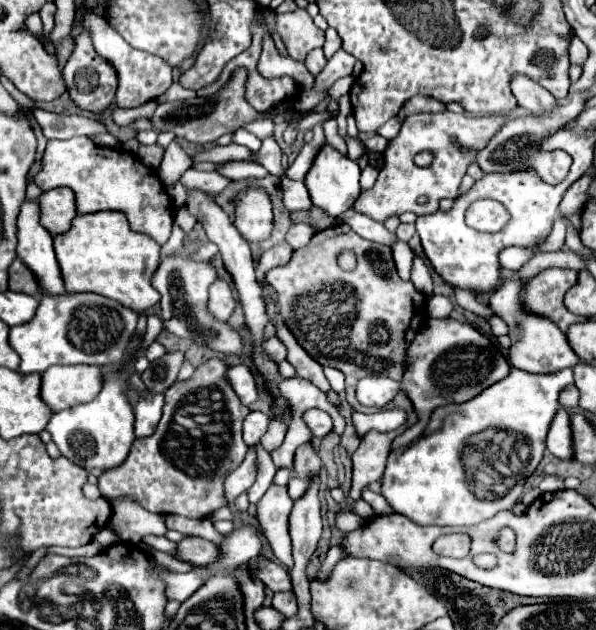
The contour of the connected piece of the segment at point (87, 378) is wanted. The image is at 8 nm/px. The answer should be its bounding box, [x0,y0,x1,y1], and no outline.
[41,366,103,412]

